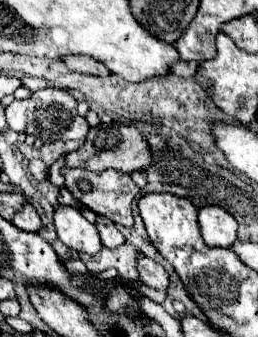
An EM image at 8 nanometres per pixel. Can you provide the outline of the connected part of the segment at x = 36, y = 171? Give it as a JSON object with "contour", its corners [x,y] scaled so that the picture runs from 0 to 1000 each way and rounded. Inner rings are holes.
{"contour":[[[112,475],[112,504],[136,534],[174,534],[182,528],[182,487],[159,475]]]}

